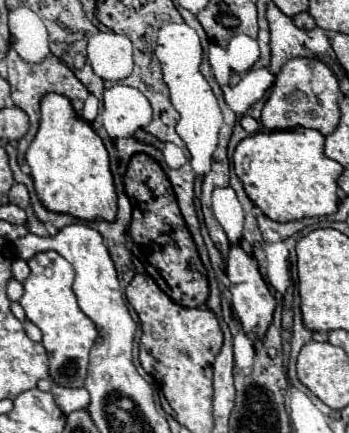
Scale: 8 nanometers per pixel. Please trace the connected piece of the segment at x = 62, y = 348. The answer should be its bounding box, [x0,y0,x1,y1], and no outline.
[20,250,98,388]

